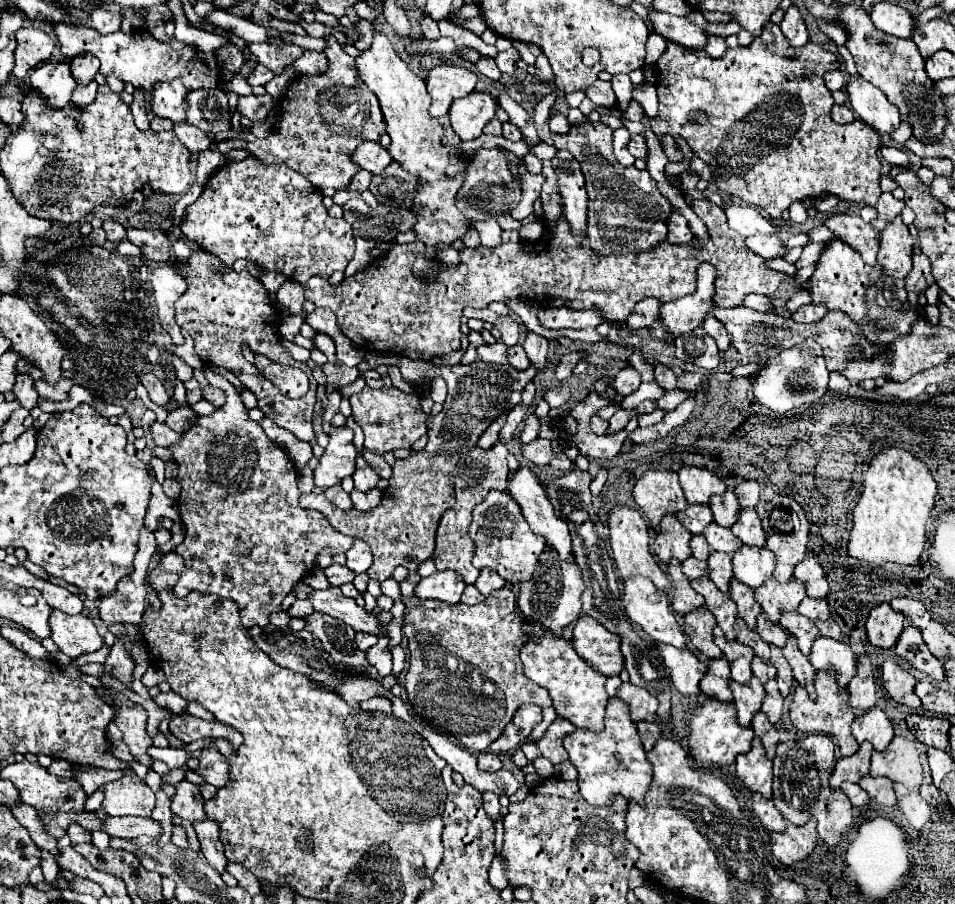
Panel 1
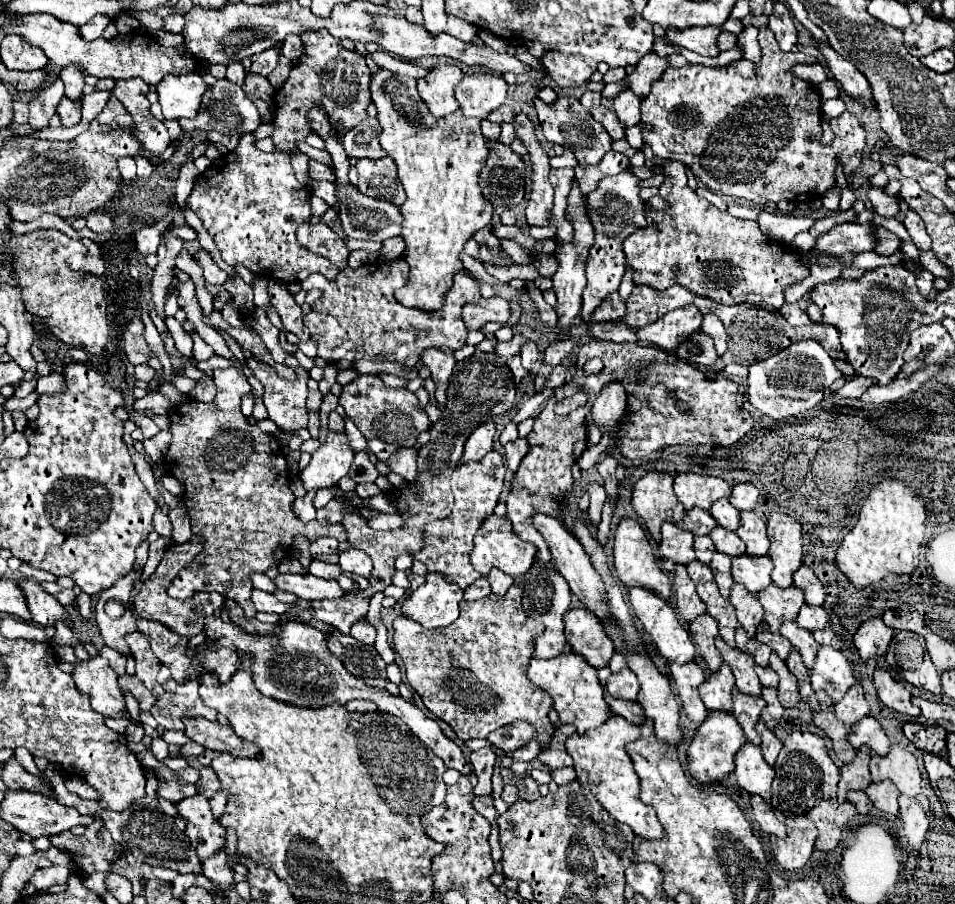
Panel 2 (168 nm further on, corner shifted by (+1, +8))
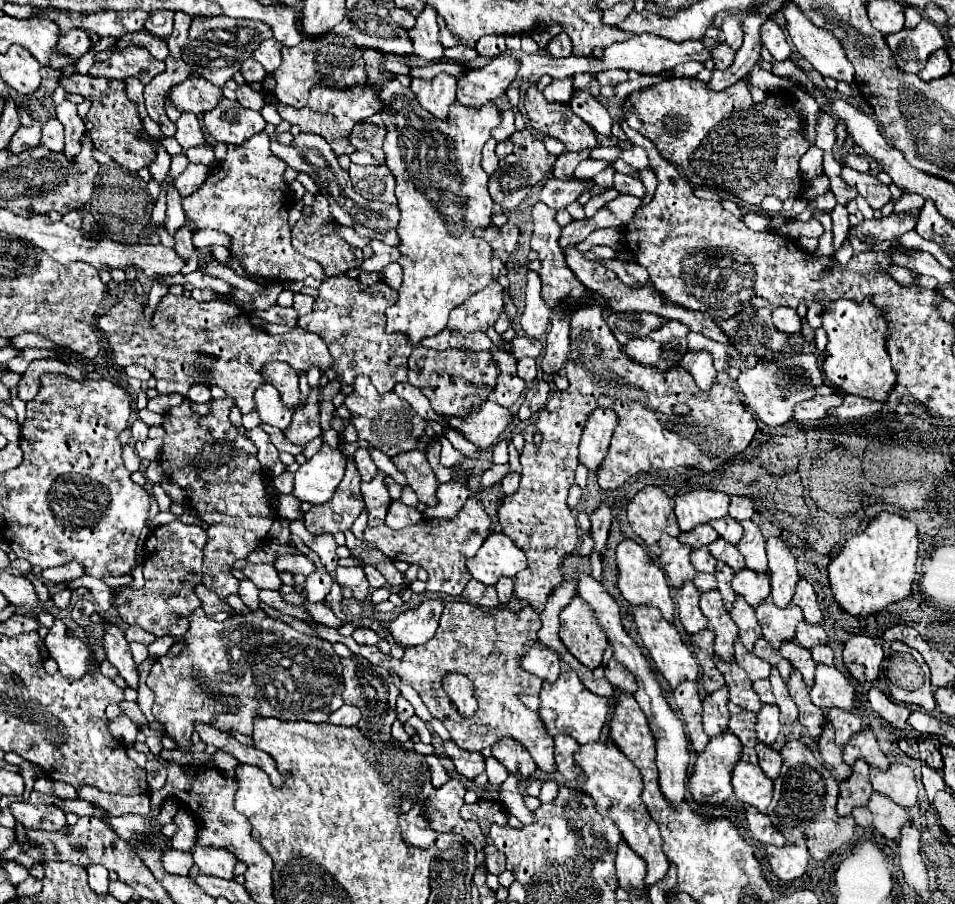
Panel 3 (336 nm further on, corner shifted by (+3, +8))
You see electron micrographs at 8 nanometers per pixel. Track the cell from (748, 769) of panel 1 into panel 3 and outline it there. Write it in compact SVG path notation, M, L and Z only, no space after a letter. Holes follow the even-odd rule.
M740 761L732 773L732 787L738 801L756 807L760 813L766 813L772 799L772 781L764 777L758 765Z

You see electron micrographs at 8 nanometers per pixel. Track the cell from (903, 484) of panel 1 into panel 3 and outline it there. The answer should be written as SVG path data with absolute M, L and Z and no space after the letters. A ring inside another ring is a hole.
M880 513L876 519L870 521L870 525L850 537L846 541L846 545L840 549L840 553L834 557L834 569L830 569L828 573L834 575L834 585L830 583L832 595L836 599L836 603L852 617L856 619L866 619L870 615L878 615L882 613L890 603L894 601L902 601L910 595L910 587L916 575L916 559L918 559L918 533L916 533L916 525L906 521L900 515L892 515L892 513Z

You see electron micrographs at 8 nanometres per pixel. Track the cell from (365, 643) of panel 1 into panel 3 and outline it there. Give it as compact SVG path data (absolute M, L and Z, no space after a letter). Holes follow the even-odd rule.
M368 627L356 629L356 631L352 633L352 637L354 637L356 643L366 643L366 645L378 645L378 641L380 641L380 637L376 635L376 631L372 631L372 629L368 629Z

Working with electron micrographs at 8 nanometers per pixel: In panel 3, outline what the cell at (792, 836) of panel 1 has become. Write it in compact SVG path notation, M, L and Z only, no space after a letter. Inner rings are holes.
M788 843L784 847L768 845L766 853L768 853L772 873L780 881L794 881L794 879L802 877L808 867L808 859L810 859L810 855L806 853L806 845L802 845L802 843L798 843L798 845Z

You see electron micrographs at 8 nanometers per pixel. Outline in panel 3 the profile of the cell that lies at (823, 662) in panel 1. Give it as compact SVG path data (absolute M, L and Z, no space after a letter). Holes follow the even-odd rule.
M818 665L814 687L810 689L812 703L820 709L838 707L842 711L854 709L854 685L836 667Z

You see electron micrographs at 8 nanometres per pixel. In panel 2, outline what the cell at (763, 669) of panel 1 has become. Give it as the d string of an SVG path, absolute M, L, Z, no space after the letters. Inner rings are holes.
M756 665L756 675L758 675L758 679L760 679L762 685L772 685L772 687L778 685L778 675L776 675L776 671L772 671L770 667L760 667L760 665Z

